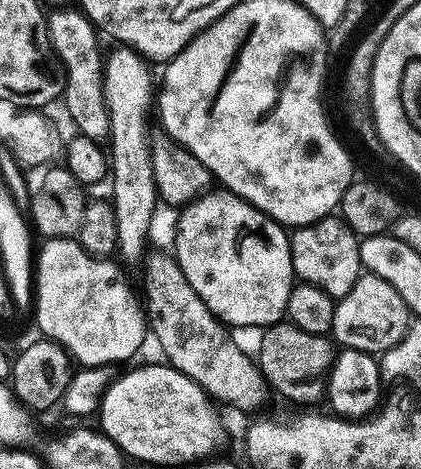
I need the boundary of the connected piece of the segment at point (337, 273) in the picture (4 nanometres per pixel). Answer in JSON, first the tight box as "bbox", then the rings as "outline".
{"bbox":[290,217,364,301],"outline":[[[327,217],[309,223],[303,227],[293,228],[290,235],[290,252],[295,276],[301,282],[316,285],[316,289],[324,289],[336,301],[356,285],[358,276],[364,268],[360,261],[360,239],[340,217]]]}

